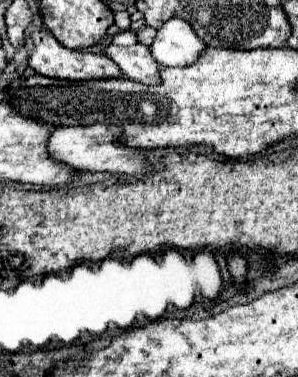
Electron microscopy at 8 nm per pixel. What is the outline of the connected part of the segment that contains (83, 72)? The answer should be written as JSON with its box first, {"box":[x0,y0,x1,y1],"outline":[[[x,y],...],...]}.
{"box":[30,31,122,81],"outline":[[[36,31],[32,33],[34,39],[34,51],[30,55],[30,67],[44,75],[44,77],[56,77],[56,79],[68,79],[68,81],[86,81],[86,79],[118,79],[122,77],[120,67],[106,55],[90,53],[90,51],[72,51],[60,45],[50,31]]]}

